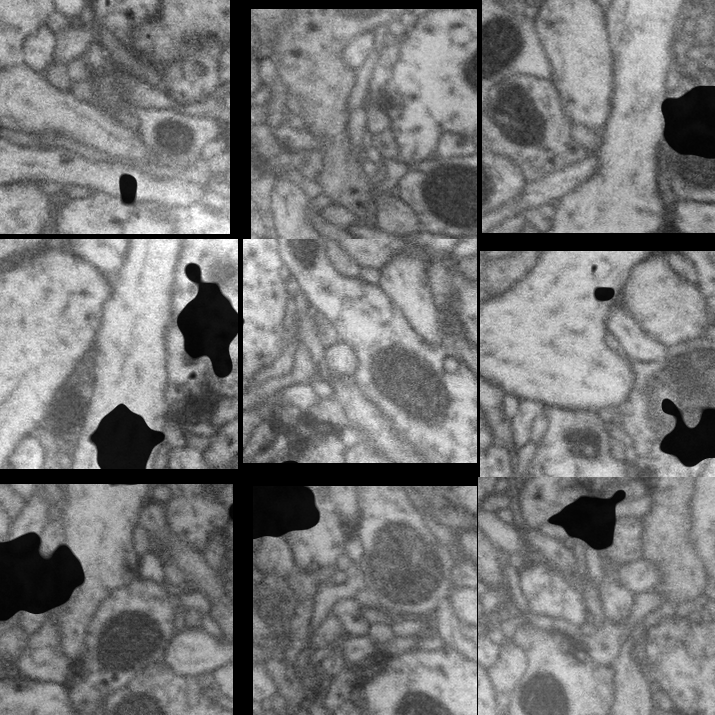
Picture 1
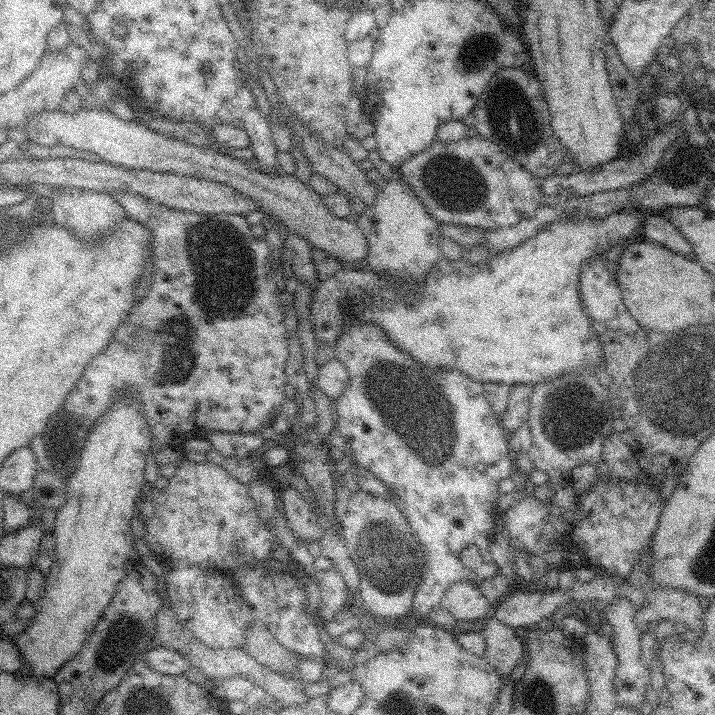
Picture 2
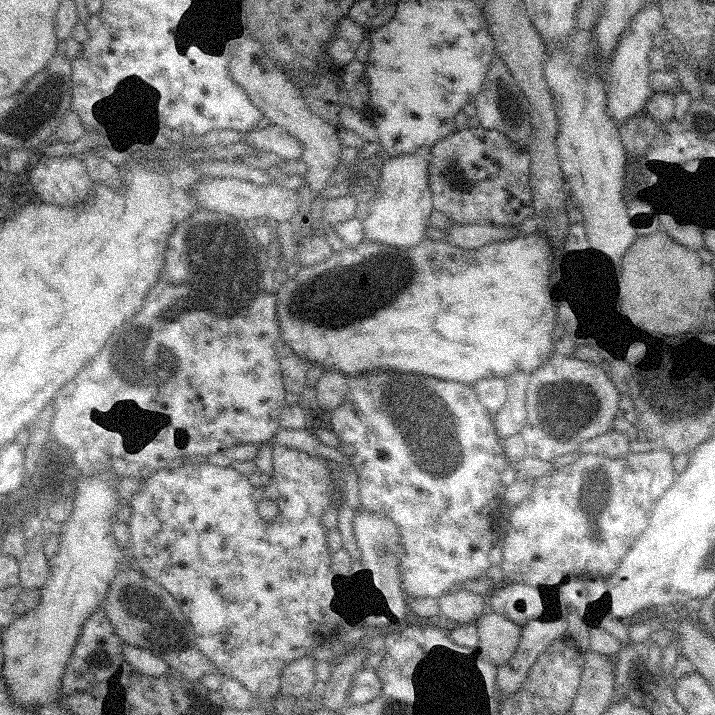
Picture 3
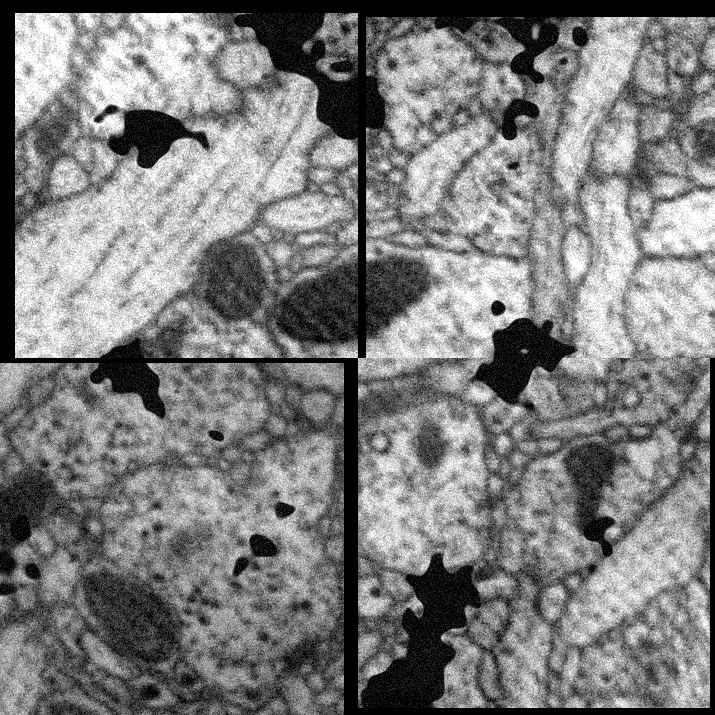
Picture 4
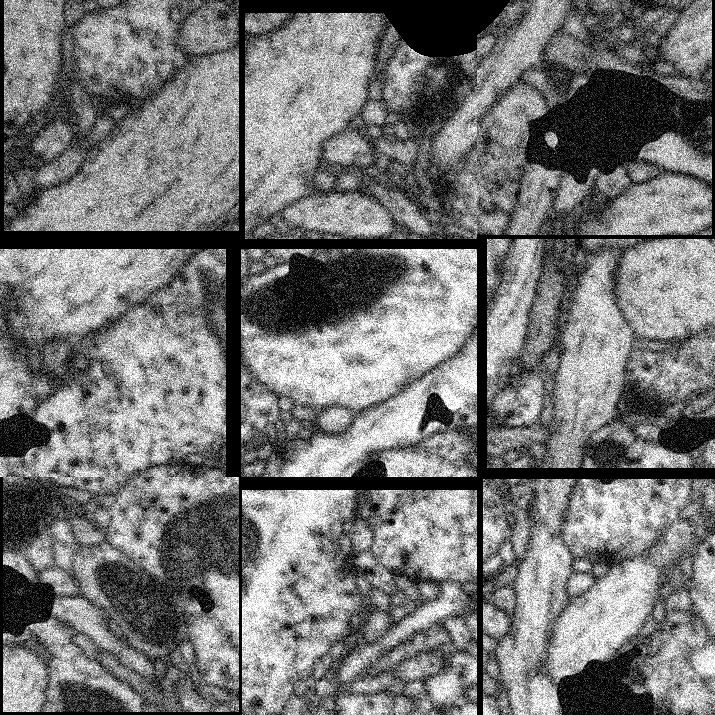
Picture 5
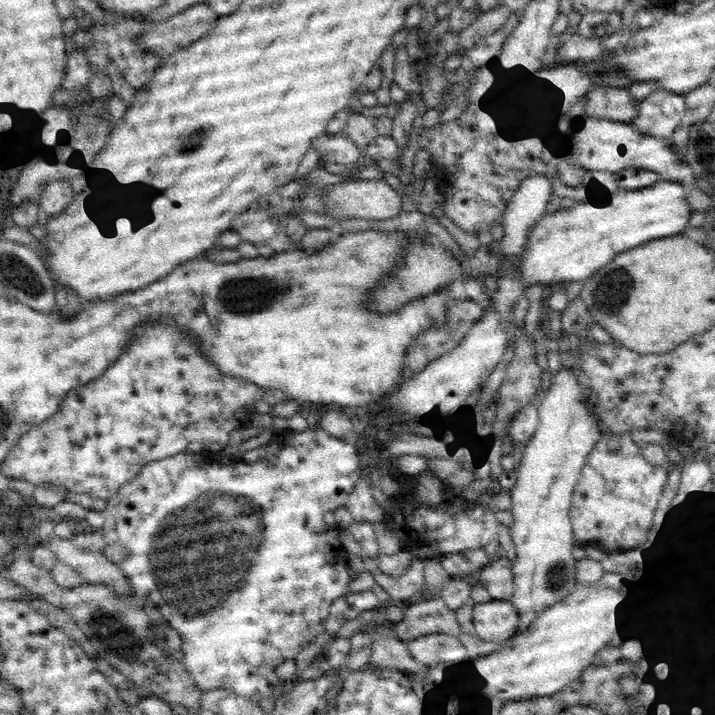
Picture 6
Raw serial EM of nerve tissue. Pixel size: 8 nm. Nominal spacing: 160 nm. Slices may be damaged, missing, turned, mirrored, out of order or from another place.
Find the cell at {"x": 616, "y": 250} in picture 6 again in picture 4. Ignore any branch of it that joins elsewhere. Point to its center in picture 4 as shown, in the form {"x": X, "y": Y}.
{"x": 708, "y": 220}

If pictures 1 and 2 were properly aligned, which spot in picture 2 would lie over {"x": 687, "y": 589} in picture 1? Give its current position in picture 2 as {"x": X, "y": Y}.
{"x": 686, "y": 590}

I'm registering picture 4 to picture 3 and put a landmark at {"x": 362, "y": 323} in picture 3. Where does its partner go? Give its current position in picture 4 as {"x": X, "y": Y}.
{"x": 370, "y": 339}

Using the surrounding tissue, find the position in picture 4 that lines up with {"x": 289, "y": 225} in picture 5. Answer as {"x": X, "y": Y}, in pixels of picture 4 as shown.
{"x": 298, "y": 225}

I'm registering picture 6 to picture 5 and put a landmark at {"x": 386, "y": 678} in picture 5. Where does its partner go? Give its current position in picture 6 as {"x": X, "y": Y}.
{"x": 383, "y": 665}

